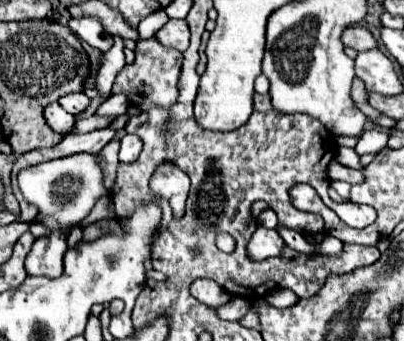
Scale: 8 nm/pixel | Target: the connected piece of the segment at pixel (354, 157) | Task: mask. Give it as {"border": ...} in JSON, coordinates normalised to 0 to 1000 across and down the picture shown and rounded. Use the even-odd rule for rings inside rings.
{"border":[[[842,431],[832,466],[837,466],[847,484],[876,490],[876,496],[896,496],[891,478],[886,478],[886,449],[881,449],[871,431]]]}

